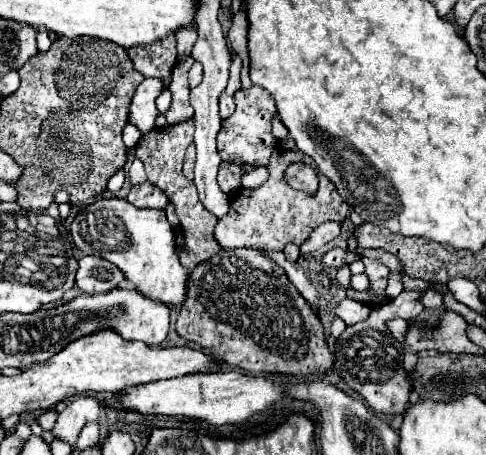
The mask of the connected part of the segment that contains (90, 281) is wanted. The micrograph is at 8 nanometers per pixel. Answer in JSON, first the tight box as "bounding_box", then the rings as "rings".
{"bounding_box":[76,257,124,293],"rings":[[[80,257],[76,271],[76,287],[82,293],[106,293],[124,283],[124,275],[102,257]]]}

